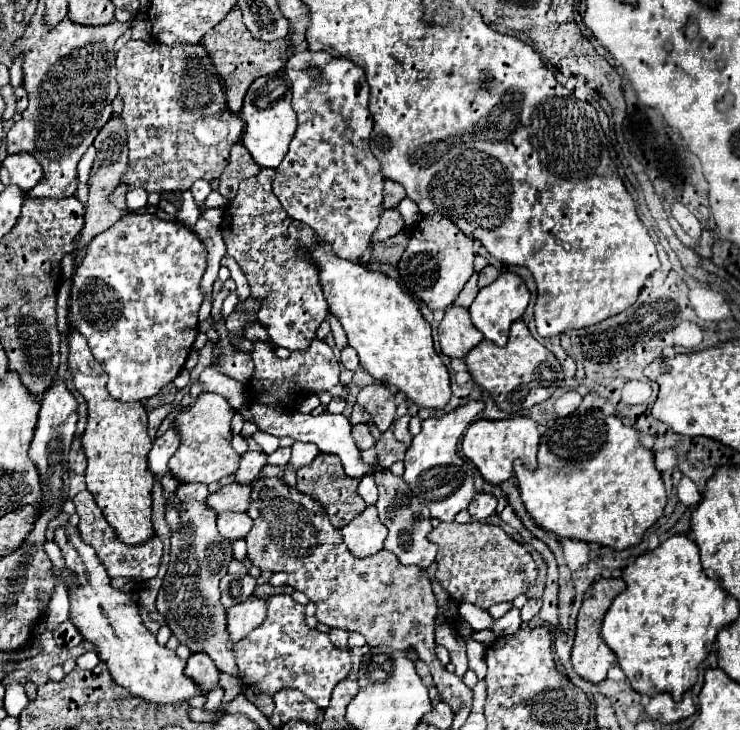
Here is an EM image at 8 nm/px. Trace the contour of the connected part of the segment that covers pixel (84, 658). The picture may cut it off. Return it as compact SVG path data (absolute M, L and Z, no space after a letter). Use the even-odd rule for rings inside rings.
M86 652L76 660L76 666L82 670L88 670L88 668L94 668L98 662L100 662L100 656L96 652Z

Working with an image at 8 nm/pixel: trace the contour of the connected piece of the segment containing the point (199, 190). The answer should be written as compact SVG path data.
M196 180L190 190L192 190L192 196L194 196L194 200L196 200L196 206L200 206L200 204L204 204L204 200L206 200L206 196L210 194L212 188L210 188L210 182L206 182L206 180Z

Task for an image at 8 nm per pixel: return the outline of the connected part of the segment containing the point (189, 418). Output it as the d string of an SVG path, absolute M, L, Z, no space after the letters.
M202 392L190 406L178 412L172 428L180 436L180 446L168 462L170 472L178 482L210 484L218 482L224 476L230 476L234 468L238 468L238 452L230 446L232 416L234 410L230 408L230 404L222 396L212 392Z

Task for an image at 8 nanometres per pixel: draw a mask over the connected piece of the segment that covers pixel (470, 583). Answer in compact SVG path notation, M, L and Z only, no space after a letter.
M440 522L428 540L438 546L436 582L458 602L470 602L482 610L506 600L514 600L536 580L536 564L530 552L512 540L500 526L486 522Z

